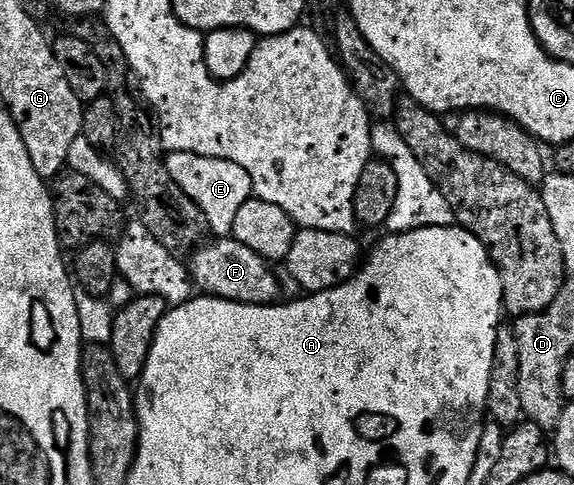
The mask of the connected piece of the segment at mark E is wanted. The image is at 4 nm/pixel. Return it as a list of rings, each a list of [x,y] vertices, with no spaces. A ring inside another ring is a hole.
[[[173,151],[164,160],[170,177],[198,205],[198,209],[204,215],[204,222],[213,236],[231,236],[234,229],[234,217],[238,217],[238,209],[246,205],[248,199],[253,198],[252,179],[234,161],[222,161],[214,157],[202,157],[198,153],[182,153]]]

